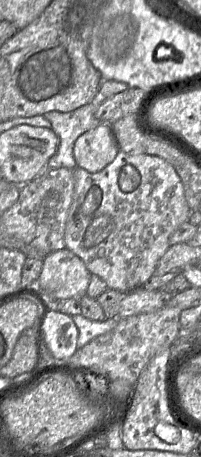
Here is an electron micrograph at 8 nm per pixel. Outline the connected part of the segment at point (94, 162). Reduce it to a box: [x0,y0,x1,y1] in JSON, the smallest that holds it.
[73,123,119,173]

